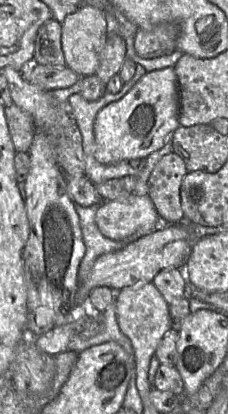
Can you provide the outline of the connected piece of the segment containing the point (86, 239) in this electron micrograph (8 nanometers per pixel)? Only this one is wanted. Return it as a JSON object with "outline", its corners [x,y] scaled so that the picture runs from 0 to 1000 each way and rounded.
{"outline":[[[329,493],[346,524],[360,575],[373,592],[373,614],[355,630],[342,671],[346,686],[404,652],[421,628],[469,611],[544,599],[579,580],[509,582],[456,570],[417,534],[417,522],[439,493],[364,500]]]}

